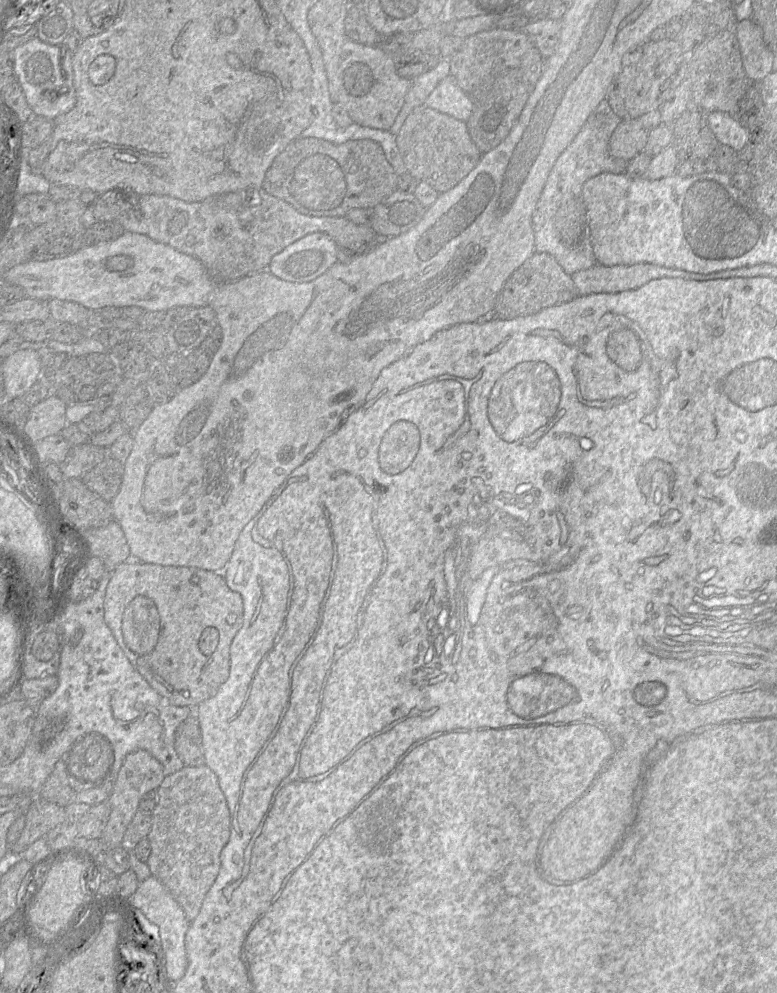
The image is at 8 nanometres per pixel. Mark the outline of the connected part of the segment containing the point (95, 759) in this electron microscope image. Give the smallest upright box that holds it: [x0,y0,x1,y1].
[66,732,114,784]

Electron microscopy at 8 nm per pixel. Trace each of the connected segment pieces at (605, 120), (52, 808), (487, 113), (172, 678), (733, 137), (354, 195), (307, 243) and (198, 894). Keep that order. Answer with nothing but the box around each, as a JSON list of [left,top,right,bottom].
[[532,99,628,275],[10,797,67,854],[449,28,545,154],[104,559,243,708],[707,112,749,152],[261,137,398,217],[268,232,338,282],[147,764,230,922]]

